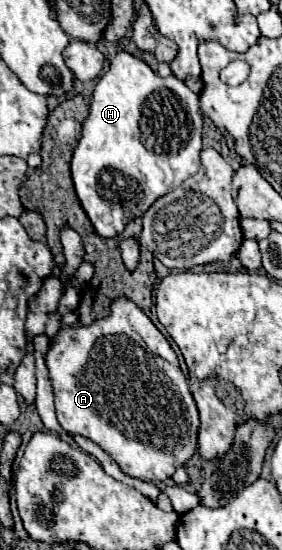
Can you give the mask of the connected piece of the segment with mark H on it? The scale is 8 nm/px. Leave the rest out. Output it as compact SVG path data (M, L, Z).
M118 51L92 93L90 113L84 119L80 139L72 155L72 181L76 195L98 235L116 237L124 231L130 219L142 215L158 197L174 191L198 171L202 119L200 97L192 93L184 81L174 75L164 79L152 71L144 59L128 51Z

